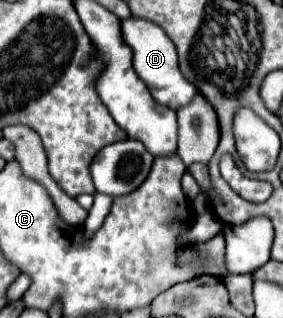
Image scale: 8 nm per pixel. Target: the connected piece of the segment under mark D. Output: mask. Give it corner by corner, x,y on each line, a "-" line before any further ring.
128,18
122,20
122,36
124,42
134,52
134,70
148,86
152,98
172,110
178,110
182,106
188,106
196,98
196,86
192,86
178,70
178,56
172,40
164,34
164,30
148,20
140,18

